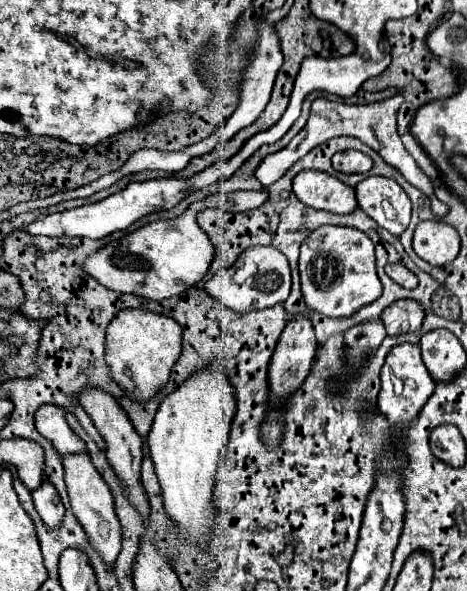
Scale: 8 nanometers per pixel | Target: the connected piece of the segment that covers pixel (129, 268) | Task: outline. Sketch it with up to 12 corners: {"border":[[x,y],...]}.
{"border":[[267,191],[213,193],[109,243],[83,269],[161,301],[199,283],[213,247],[195,215],[251,211]]}

